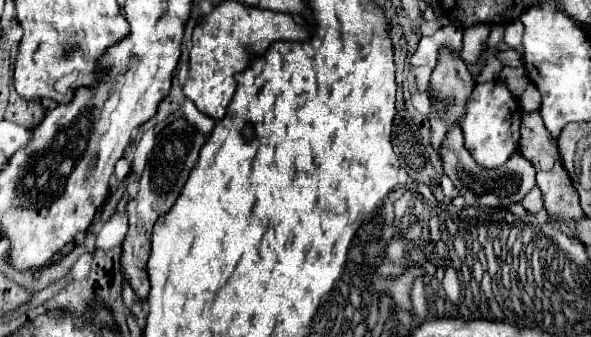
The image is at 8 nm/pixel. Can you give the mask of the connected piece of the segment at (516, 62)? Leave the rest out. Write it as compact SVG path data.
M508 48L505 51L497 51L496 56L503 66L517 68L524 64L522 55L515 49Z

